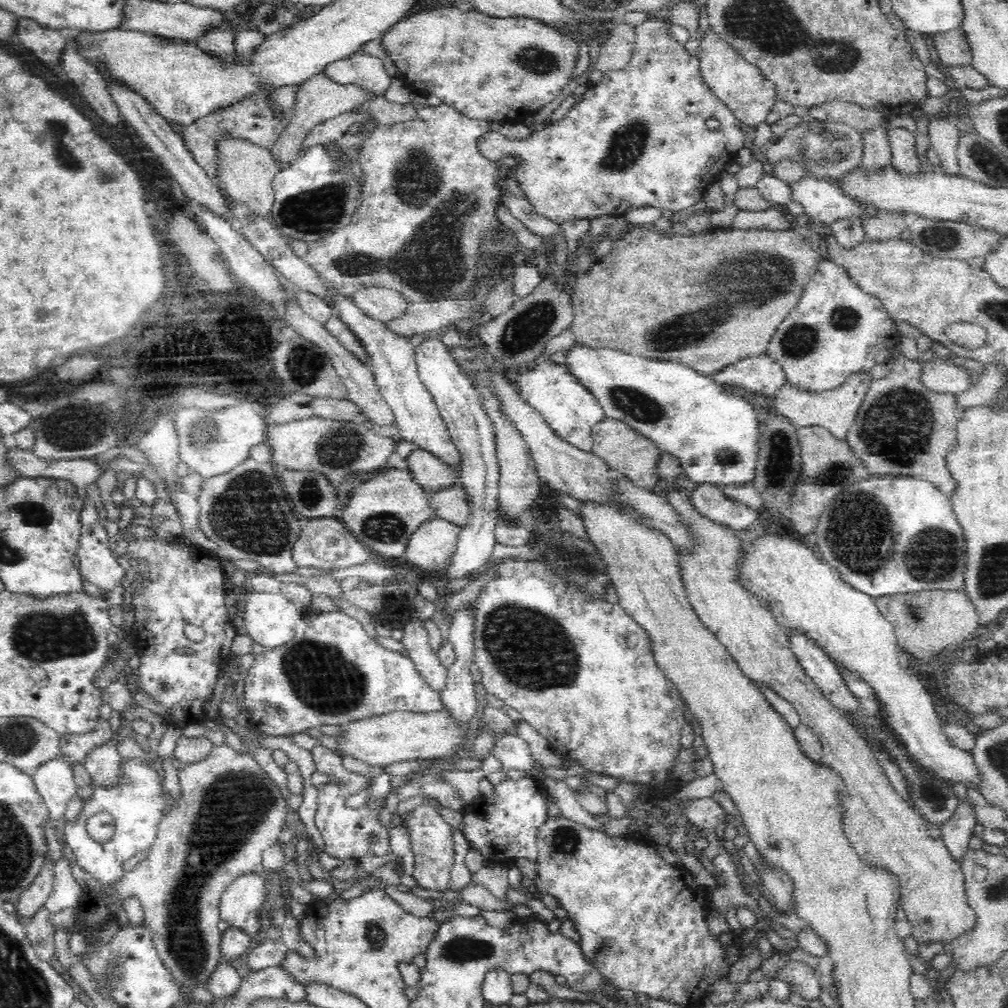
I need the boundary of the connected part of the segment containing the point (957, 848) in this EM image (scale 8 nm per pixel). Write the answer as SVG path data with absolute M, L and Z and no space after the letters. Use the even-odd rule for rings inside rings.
M970 797L958 803L956 812L948 821L942 826L942 838L946 847L950 849L950 853L954 855L954 859L961 862L978 823L976 805L972 803Z

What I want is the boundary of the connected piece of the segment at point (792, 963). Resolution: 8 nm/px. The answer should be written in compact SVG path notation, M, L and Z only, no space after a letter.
M789 960L777 970L775 979L787 982L792 993L811 1001L820 998L820 983L814 972L815 969L802 960Z

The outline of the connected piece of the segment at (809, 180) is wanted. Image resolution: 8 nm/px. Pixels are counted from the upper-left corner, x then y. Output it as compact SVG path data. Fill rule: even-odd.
M804 175L788 181L787 186L791 190L791 199L804 207L805 220L831 225L840 217L847 217L854 212L864 217L864 206L846 197L833 181Z

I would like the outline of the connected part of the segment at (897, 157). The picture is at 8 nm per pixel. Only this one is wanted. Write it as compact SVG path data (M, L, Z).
M901 127L892 128L889 131L889 142L892 149L890 166L906 173L920 171L920 161L916 153L915 135Z

